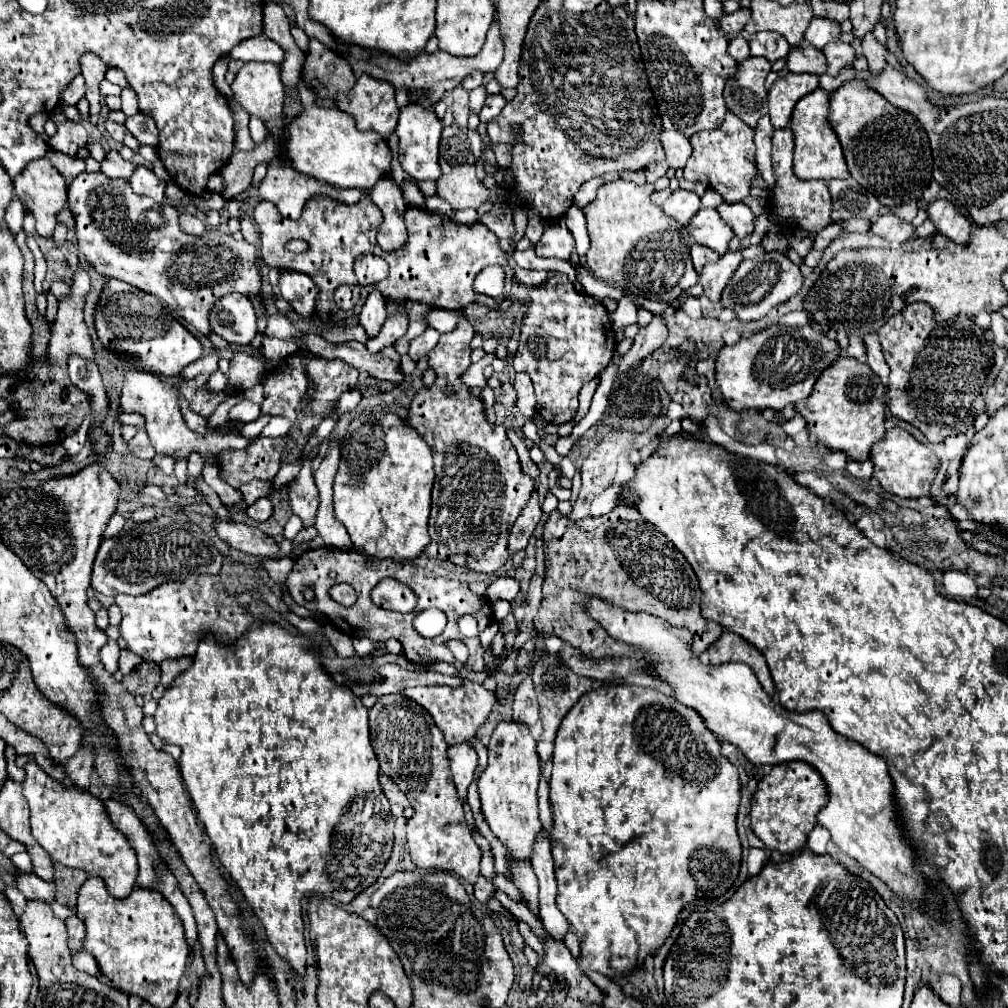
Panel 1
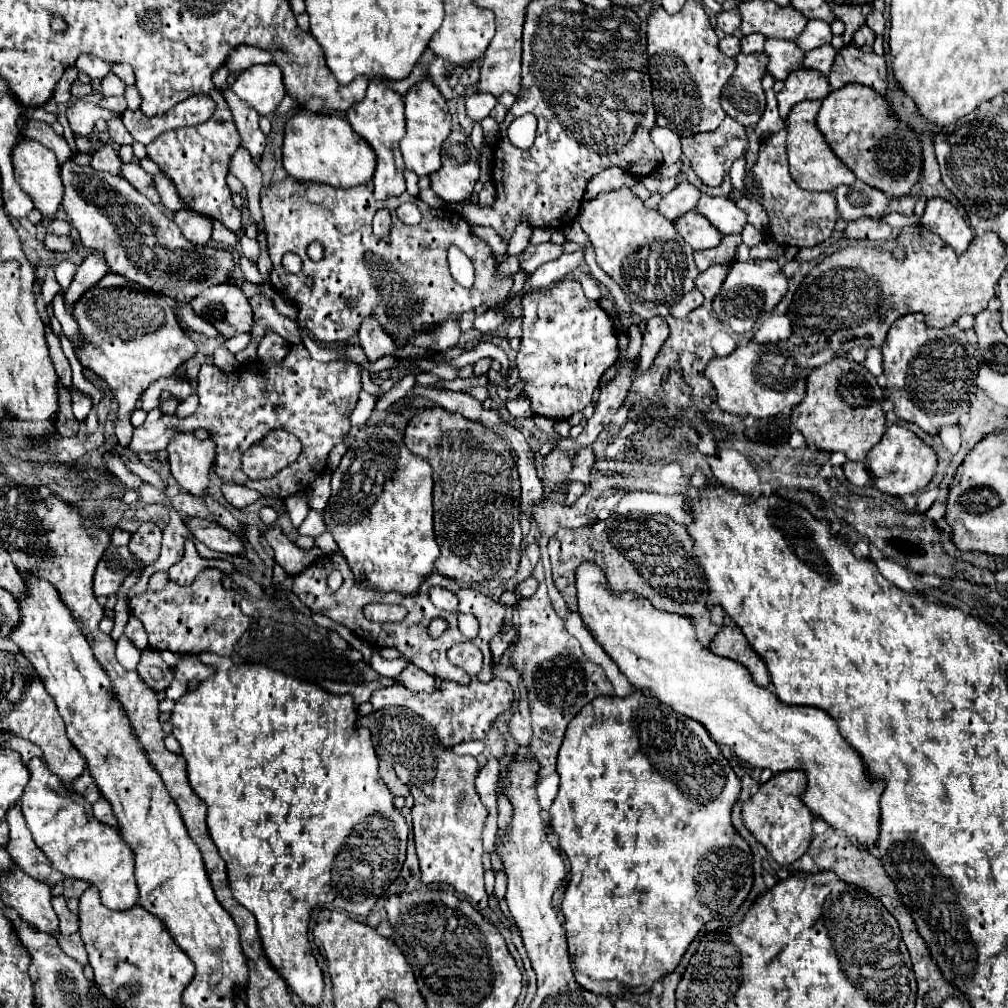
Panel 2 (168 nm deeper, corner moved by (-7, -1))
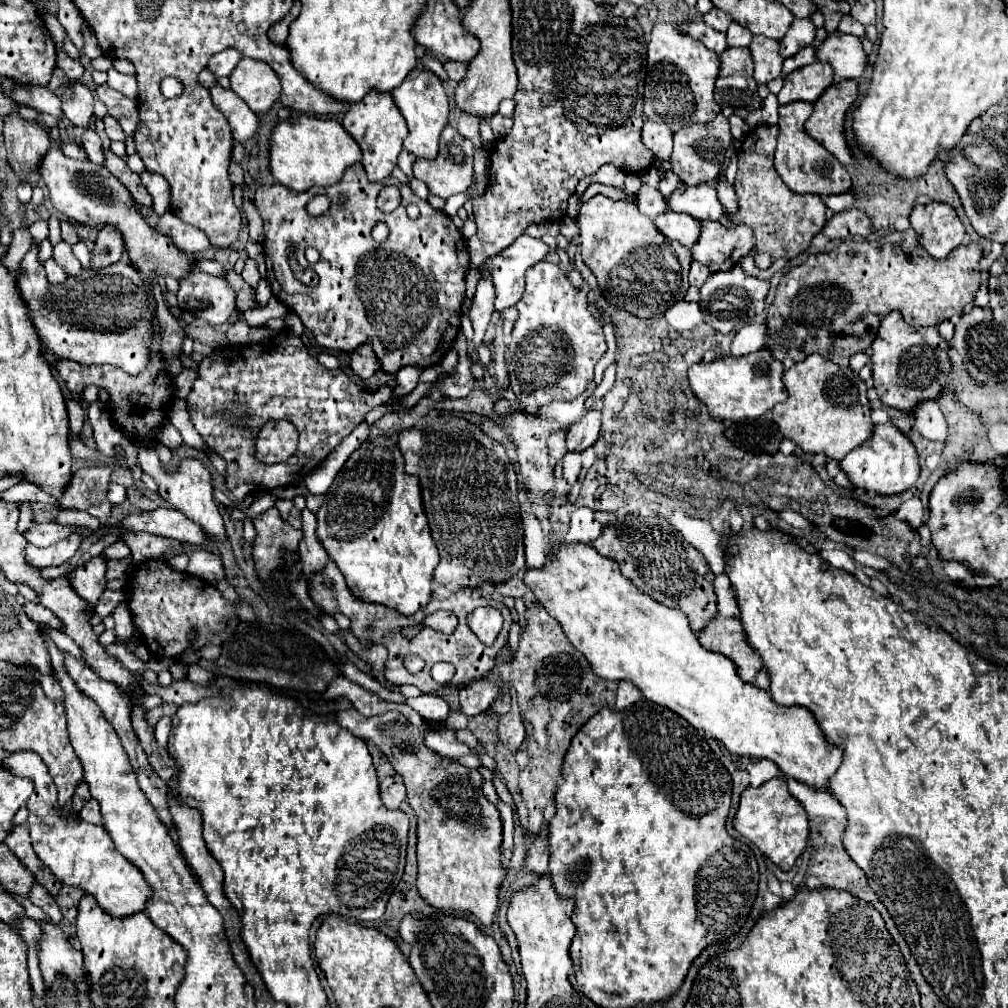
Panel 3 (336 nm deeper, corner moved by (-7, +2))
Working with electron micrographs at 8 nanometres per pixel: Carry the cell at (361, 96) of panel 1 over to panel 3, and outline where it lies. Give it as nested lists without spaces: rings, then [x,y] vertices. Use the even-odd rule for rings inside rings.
[[[375,90],[369,92],[361,102],[355,102],[349,108],[343,118],[343,128],[353,136],[353,140],[363,152],[361,164],[367,172],[367,178],[371,182],[381,182],[383,178],[387,178],[397,166],[397,156],[403,150],[403,138],[409,134],[407,122],[397,110],[391,94],[377,94]]]

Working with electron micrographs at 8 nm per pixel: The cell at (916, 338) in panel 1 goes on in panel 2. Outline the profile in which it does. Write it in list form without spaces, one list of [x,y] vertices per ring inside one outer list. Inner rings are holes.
[[[909,313],[895,321],[889,329],[885,343],[881,345],[883,353],[883,369],[887,375],[887,391],[889,399],[895,405],[895,415],[909,423],[915,423],[929,435],[937,435],[943,425],[959,425],[961,417],[965,415],[965,407],[969,407],[969,399],[977,393],[975,377],[979,371],[979,361],[975,355],[969,353],[969,339],[967,333],[957,327],[955,323],[945,329],[931,329],[925,325],[925,315]]]

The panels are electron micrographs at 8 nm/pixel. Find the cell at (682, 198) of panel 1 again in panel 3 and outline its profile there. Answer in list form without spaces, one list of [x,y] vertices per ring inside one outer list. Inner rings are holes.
[[[643,184],[639,188],[639,192],[635,194],[635,204],[637,204],[639,212],[649,216],[649,218],[655,218],[657,214],[663,214],[667,210],[665,198],[659,194],[659,190],[651,188],[647,184]]]

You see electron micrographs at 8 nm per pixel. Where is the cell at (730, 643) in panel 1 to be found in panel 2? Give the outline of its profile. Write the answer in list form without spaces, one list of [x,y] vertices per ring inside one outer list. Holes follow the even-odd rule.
[[[735,623],[725,625],[717,633],[717,637],[711,641],[709,649],[719,657],[727,657],[727,659],[743,663],[751,671],[757,685],[767,687],[771,683],[765,661],[753,651],[753,647],[749,645],[749,641],[745,639],[745,635],[741,633],[741,629]]]

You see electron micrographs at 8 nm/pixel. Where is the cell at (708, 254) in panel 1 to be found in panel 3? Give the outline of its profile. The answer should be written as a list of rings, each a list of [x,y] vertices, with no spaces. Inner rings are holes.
[[[701,222],[701,234],[691,246],[691,254],[697,262],[705,264],[711,272],[731,270],[753,248],[753,234],[747,226],[733,230],[719,222]]]

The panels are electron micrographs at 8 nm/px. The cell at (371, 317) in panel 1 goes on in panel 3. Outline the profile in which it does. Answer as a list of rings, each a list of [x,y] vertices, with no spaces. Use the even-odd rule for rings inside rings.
[[[369,344],[359,346],[353,354],[351,354],[351,374],[359,380],[367,380],[369,376],[373,376],[373,372],[377,370],[377,360],[373,358],[373,350]]]

